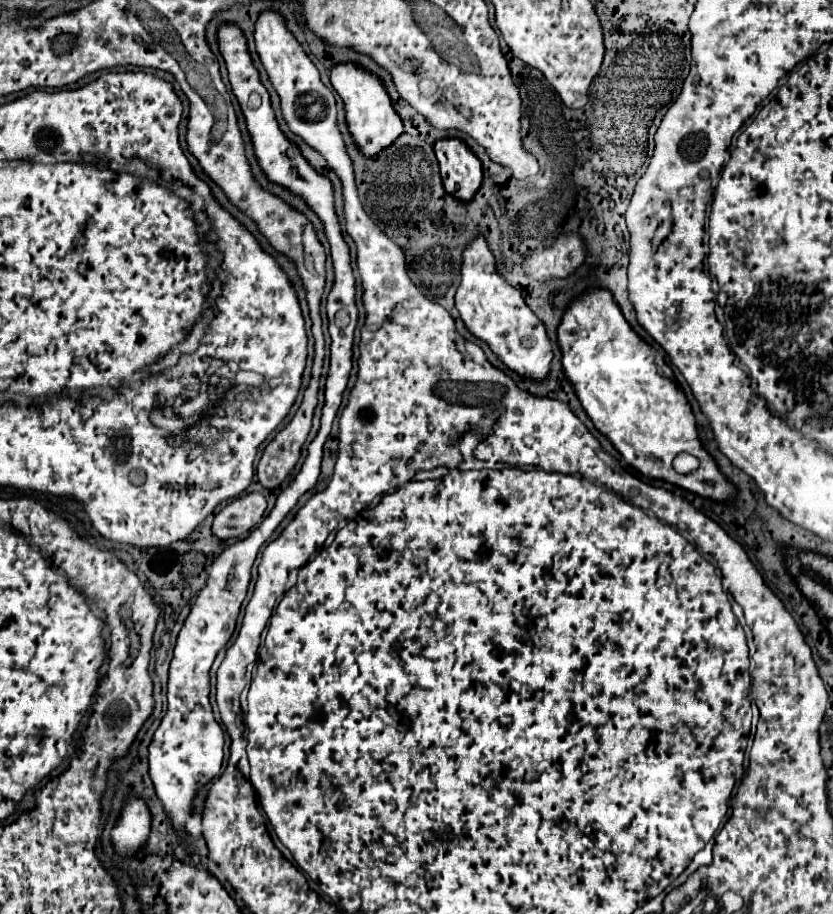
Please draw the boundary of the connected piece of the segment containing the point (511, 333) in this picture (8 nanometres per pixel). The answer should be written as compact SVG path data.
M478 236L464 250L462 282L456 292L456 308L468 332L484 340L506 368L534 382L542 382L550 376L550 364L554 352L546 326L526 306L522 294L516 288L512 288L506 280L502 280L502 276L496 272L494 256L484 236Z

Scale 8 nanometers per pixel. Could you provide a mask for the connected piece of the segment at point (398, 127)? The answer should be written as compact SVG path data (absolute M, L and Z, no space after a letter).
M336 64L330 72L330 80L334 90L344 102L344 114L346 114L346 124L350 130L350 136L358 150L370 158L376 160L382 152L382 148L388 148L398 140L398 136L404 132L400 116L392 108L392 100L386 94L384 84L370 72L358 68L356 64Z

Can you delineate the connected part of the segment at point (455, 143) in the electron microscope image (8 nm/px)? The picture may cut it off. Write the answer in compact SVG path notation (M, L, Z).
M456 138L438 140L434 150L440 164L444 190L456 200L470 202L482 184L480 160L462 140Z

